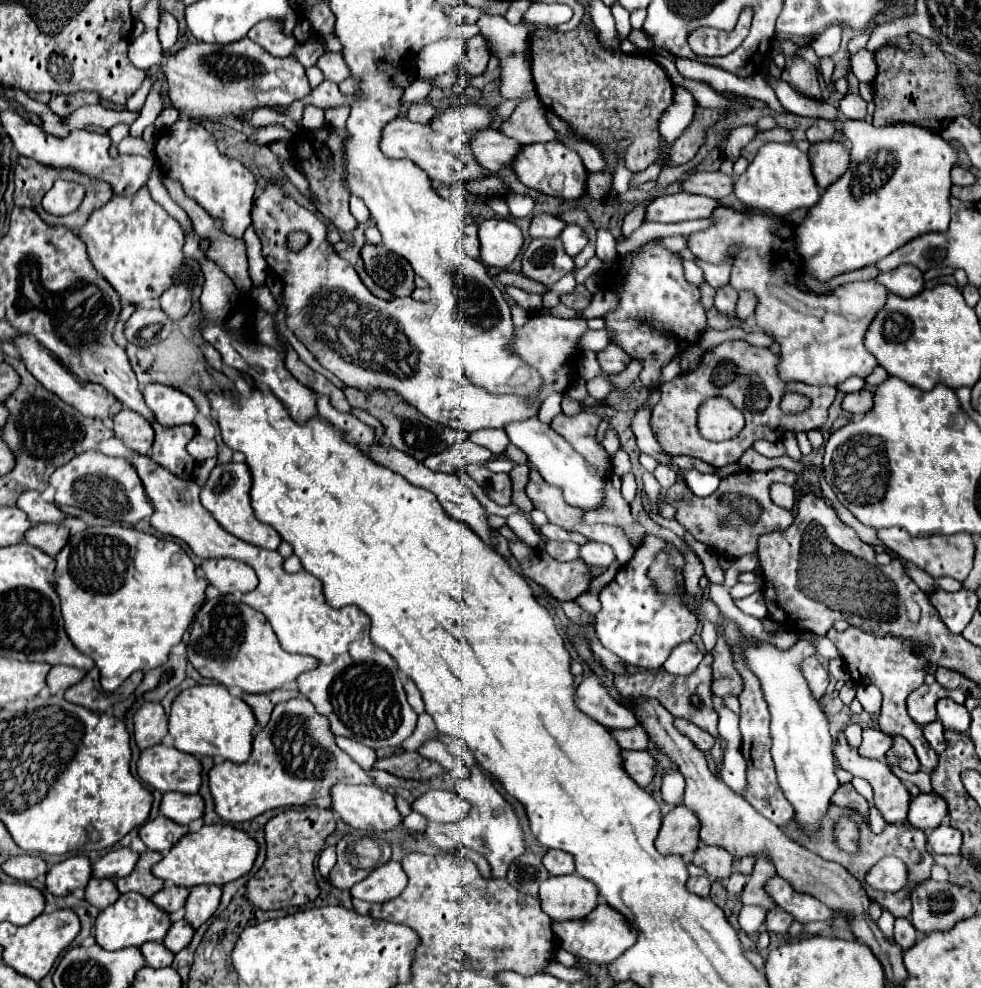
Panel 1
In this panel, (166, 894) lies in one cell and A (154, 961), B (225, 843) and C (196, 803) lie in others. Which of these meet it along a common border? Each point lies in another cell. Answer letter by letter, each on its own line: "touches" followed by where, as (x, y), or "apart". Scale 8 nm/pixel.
A: apart
B: touches (176, 885)
C: apart

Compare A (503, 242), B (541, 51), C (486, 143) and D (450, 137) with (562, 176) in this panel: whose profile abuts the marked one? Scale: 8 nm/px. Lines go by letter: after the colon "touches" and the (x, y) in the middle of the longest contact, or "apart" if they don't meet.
A: apart
B: touches (587, 184)
C: touches (516, 156)
D: apart

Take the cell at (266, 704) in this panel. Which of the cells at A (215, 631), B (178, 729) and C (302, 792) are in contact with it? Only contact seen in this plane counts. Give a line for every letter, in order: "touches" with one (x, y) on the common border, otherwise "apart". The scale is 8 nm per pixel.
A: touches (271, 690)
B: touches (251, 710)
C: touches (277, 703)

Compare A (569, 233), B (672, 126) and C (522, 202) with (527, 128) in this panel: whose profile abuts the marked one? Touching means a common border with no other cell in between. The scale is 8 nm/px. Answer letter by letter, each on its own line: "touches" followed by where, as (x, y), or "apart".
A: apart
B: apart
C: apart

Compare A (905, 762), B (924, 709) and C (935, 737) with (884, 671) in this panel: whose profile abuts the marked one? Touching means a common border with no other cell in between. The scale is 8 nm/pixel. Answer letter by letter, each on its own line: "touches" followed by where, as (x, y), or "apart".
A: touches (911, 746)
B: touches (906, 707)
C: touches (928, 742)

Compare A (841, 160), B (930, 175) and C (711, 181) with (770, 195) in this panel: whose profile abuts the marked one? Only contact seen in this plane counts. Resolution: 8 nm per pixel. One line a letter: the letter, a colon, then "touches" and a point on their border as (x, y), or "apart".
A: touches (812, 170)
B: touches (815, 203)
C: touches (734, 184)

